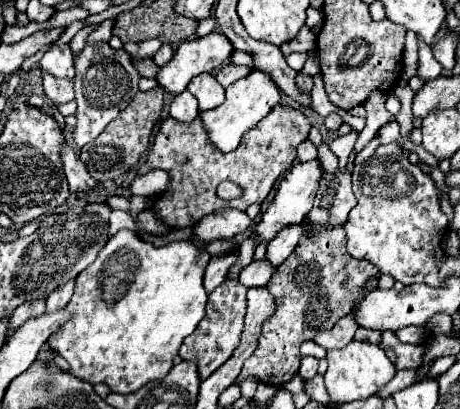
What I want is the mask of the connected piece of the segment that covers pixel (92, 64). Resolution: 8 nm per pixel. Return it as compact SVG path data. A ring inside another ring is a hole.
M107 42L85 44L85 48L75 56L75 102L77 102L77 126L75 144L81 148L93 142L103 128L127 108L131 98L139 92L141 74L135 70L131 56L125 50L113 50Z

